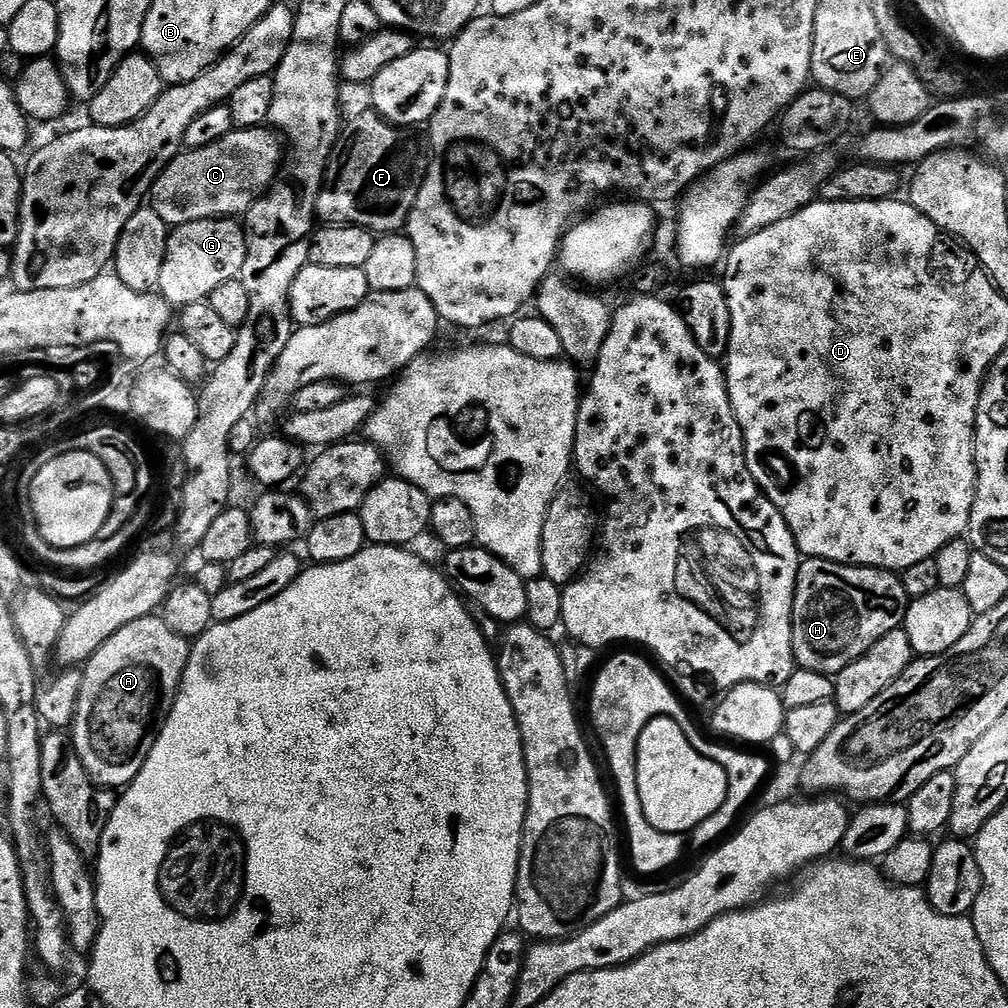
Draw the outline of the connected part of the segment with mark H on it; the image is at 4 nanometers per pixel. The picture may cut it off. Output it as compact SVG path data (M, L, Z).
M805 559L796 579L792 615L797 665L825 674L840 672L854 658L866 654L882 634L890 634L890 630L903 625L909 599L895 572Z

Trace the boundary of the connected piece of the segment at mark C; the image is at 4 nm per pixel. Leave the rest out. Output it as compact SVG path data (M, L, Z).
M271 127L242 128L210 146L181 151L165 166L150 193L150 206L169 226L189 224L199 220L222 220L243 217L252 204L267 192L282 167L286 155L281 137Z

